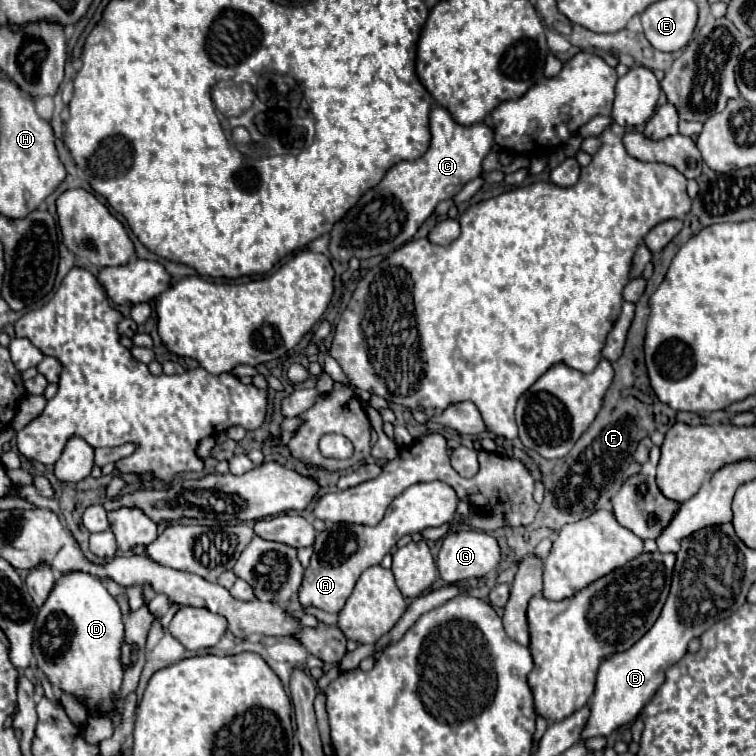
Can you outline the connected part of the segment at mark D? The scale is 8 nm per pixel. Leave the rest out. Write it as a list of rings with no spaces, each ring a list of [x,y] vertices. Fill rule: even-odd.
[[[85,573],[61,575],[53,591],[49,593],[49,599],[39,609],[33,639],[35,639],[33,655],[37,659],[37,665],[45,673],[45,677],[51,681],[53,687],[79,699],[91,715],[95,713],[109,719],[115,717],[117,713],[115,695],[119,693],[121,681],[123,681],[123,663],[121,663],[123,617],[121,617],[121,609],[117,601],[107,593],[107,589],[97,577],[85,575]]]

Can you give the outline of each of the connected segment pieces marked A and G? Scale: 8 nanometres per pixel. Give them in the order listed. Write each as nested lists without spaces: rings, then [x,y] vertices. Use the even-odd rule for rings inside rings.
[[[431,481],[431,483],[417,483],[405,489],[395,501],[389,505],[383,521],[375,527],[369,525],[351,525],[351,523],[327,523],[327,529],[317,533],[315,539],[315,553],[311,557],[309,567],[305,569],[303,585],[299,589],[299,601],[303,609],[317,607],[327,613],[339,613],[345,607],[347,597],[353,593],[353,587],[359,575],[371,567],[379,565],[381,559],[391,551],[391,547],[403,537],[421,533],[427,527],[439,527],[449,523],[455,515],[459,499],[447,483]]]
[[[457,531],[443,539],[437,555],[439,575],[453,585],[471,577],[485,577],[499,565],[497,541],[479,531]]]

